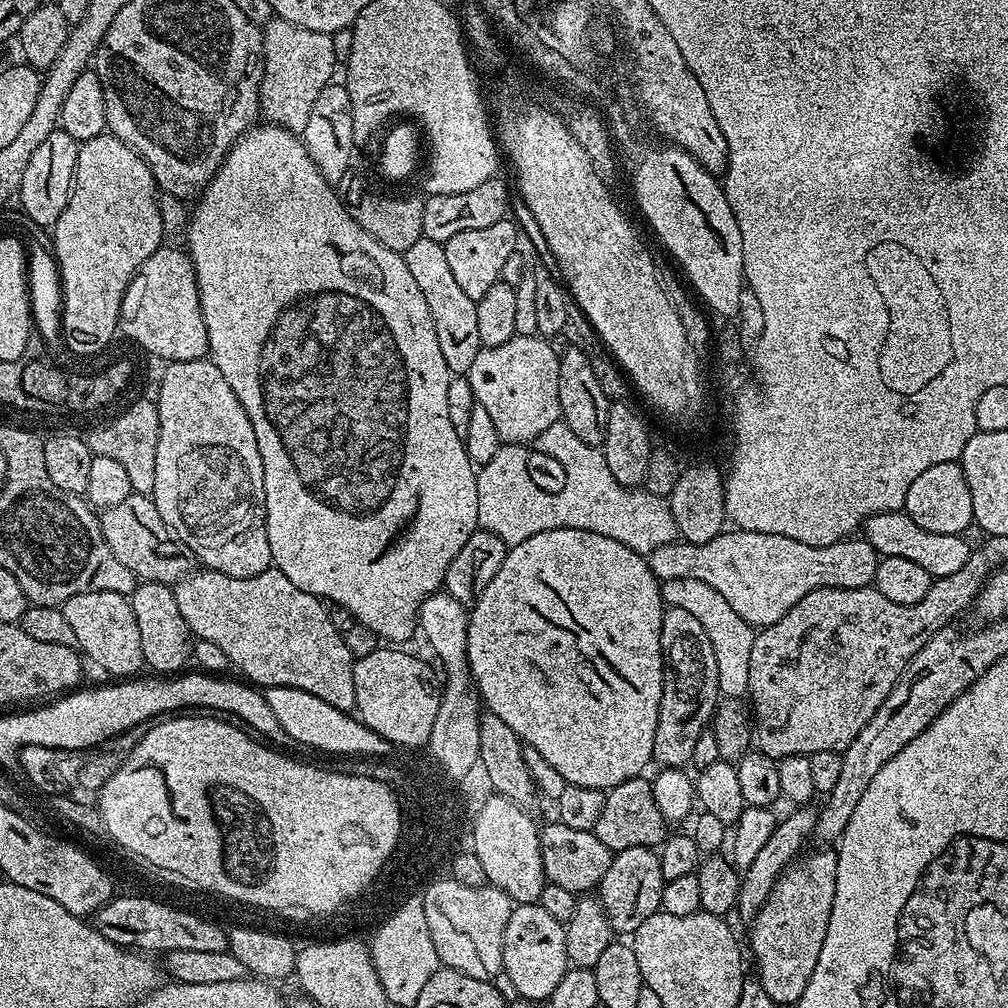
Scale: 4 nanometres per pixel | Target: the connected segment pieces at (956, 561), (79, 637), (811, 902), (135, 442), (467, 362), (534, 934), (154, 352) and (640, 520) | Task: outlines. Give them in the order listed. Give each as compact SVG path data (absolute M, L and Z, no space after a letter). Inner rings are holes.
M903 510L874 514L864 521L862 536L881 557L910 558L910 562L918 562L918 566L922 566L922 570L926 570L934 578L962 570L970 551L970 544L964 541L963 535L930 534L930 530L922 530L922 526L918 526L918 522L910 519Z
M87 592L86 594L74 594L62 605L62 611L66 614L66 622L74 630L76 648L85 657L88 656L104 672L109 672L112 678L132 678L137 675L139 668L145 667L144 655L142 654L142 638L138 638L138 621L134 619L132 601L122 594L113 592Z
M820 851L824 852L812 852L785 868L764 905L750 922L752 956L756 959L755 975L762 990L770 994L777 1006L794 1006L800 1001L806 982L810 982L810 974L814 974L814 966L818 966L822 942L826 942L826 930L830 926L834 906L838 862L835 851Z
M151 399L136 400L121 416L116 416L105 428L87 433L88 449L93 456L115 458L126 470L133 493L151 494L154 490L154 458L158 454L158 410Z
M422 235L402 255L406 266L410 266L410 274L414 274L414 282L418 282L418 290L422 290L422 298L426 298L426 306L434 322L434 334L438 334L438 347L442 350L442 358L446 358L449 373L466 374L482 347L478 338L476 301L458 286L446 262L446 250L441 241Z
M539 902L513 907L510 922L506 922L502 958L503 975L508 976L517 997L544 1002L550 994L554 994L554 986L562 982L570 967L564 930L565 925L560 924L558 918L553 918L548 911L542 910Z
M161 246L146 262L136 271L136 276L128 283L126 294L122 298L120 307L121 333L125 332L140 348L145 348L152 356L157 356L163 362L174 360L203 360L209 355L208 331L206 322L202 318L200 305L200 291L196 281L196 271L192 265L192 258L187 251Z
M564 419L556 420L546 436L552 439L546 444L546 450L558 458L562 470L566 470L566 486L562 486L558 494L538 490L522 467L521 445L501 443L498 454L494 454L490 462L479 465L476 473L478 525L483 531L502 538L504 544L511 546L546 530L590 530L614 538L614 542L622 542L622 546L641 554L653 552L658 546L677 539L676 523L665 497L650 494L642 486L628 488L620 484L614 474L610 474L603 451L595 444L582 442Z

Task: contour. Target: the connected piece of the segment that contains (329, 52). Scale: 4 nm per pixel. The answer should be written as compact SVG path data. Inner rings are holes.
M273 18L263 25L262 35L264 37L264 73L260 83L260 111L271 123L302 134L306 130L306 122L310 122L310 110L314 110L314 98L322 94L327 84L333 83L332 71L338 68L332 37L326 32L302 30L302 26L294 26L279 18Z

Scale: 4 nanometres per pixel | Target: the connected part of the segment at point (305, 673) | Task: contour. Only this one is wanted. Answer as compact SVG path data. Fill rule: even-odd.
M276 567L266 569L254 578L234 578L211 570L194 570L174 586L178 611L186 618L186 626L196 640L215 642L226 654L229 665L237 668L245 681L261 689L296 687L328 702L338 710L351 713L356 706L354 698L354 666L356 660L346 650L342 634L330 622L329 605L306 590L298 590L286 574Z

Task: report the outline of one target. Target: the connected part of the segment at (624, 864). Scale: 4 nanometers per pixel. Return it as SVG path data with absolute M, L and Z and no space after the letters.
M630 846L630 850L615 853L606 874L602 874L598 885L598 899L604 907L604 913L613 933L632 934L638 930L638 926L642 925L646 918L661 911L660 899L664 882L656 848Z

